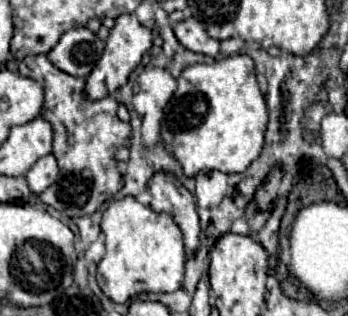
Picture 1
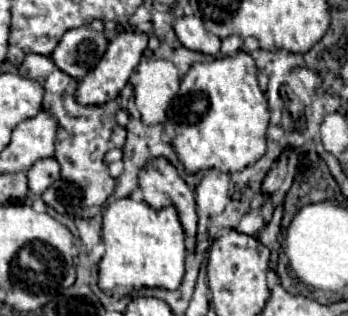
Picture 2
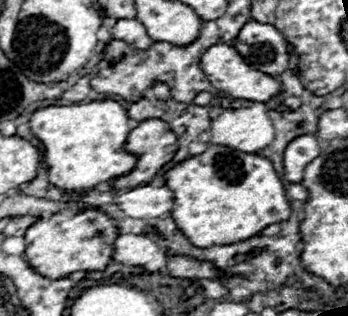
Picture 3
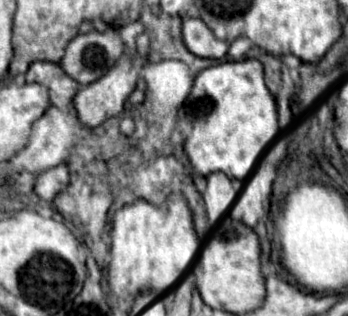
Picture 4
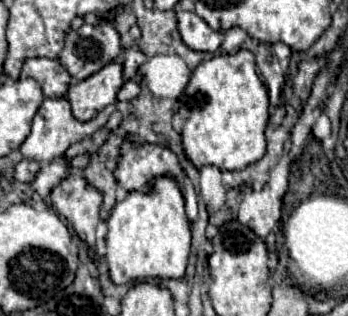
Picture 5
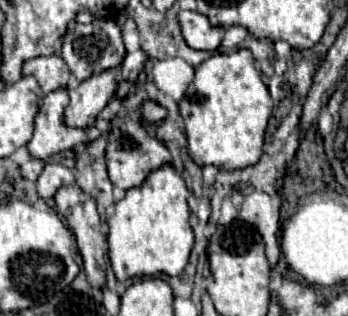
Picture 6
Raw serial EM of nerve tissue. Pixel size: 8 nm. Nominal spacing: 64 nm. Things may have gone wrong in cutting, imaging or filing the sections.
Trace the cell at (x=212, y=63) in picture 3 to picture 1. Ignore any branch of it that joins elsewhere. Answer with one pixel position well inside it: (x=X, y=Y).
(x=129, y=41)

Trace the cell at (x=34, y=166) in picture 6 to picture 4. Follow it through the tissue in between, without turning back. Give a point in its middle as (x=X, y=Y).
(x=24, y=183)

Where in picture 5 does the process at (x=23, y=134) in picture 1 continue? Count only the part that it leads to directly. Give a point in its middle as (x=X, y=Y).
(x=54, y=130)

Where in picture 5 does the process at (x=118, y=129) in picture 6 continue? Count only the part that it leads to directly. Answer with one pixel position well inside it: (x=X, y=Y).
(x=140, y=165)

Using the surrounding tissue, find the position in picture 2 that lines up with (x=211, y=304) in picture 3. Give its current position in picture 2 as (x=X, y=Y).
(x=324, y=148)

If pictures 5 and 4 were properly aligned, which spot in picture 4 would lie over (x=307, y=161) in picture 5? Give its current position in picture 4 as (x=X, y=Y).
(x=294, y=148)

